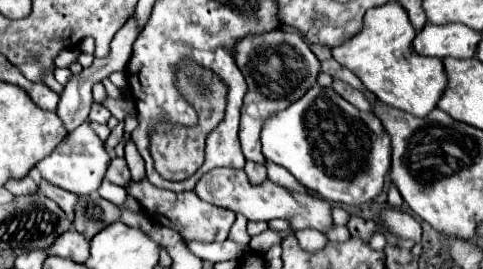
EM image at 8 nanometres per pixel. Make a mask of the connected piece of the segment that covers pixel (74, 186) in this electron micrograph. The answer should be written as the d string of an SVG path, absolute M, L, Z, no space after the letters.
M89 121L79 125L75 131L71 131L57 147L51 155L47 155L43 161L37 163L37 169L41 173L41 177L45 181L49 181L51 185L57 185L65 191L71 191L75 195L89 195L93 191L97 191L97 187L103 181L103 175L109 167L109 155L103 147L103 141L93 133L93 129L89 127Z

